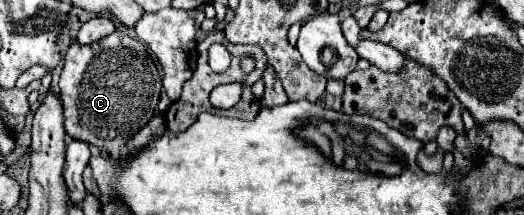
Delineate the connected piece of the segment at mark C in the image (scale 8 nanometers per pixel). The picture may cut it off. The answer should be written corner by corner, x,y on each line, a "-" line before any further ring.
115,30
87,46
71,44
57,84
65,106
67,134
105,150
111,158
117,158
135,132
151,120
161,94
161,78
149,52
145,48
123,48
121,36

